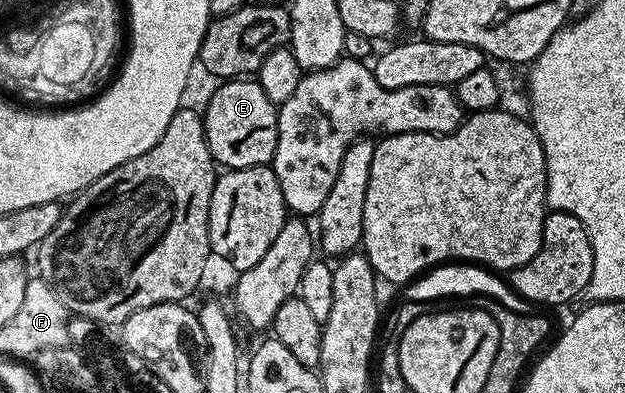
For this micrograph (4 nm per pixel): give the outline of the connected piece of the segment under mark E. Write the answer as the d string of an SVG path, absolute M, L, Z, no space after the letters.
M255 78L224 80L218 86L220 88L207 104L207 112L202 113L205 138L216 165L227 170L270 165L275 158L279 137L277 105L269 102L265 90L261 90Z

